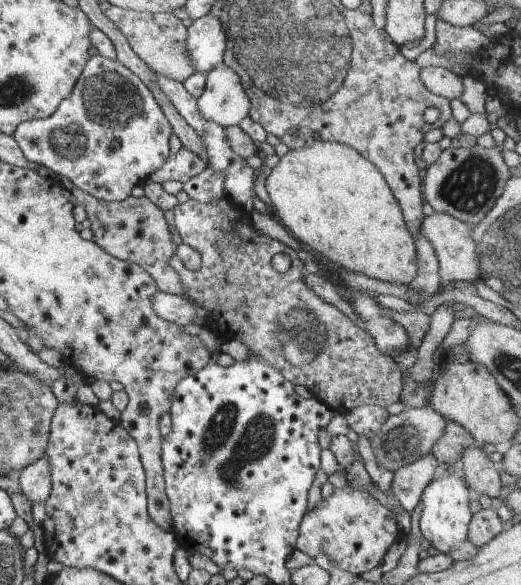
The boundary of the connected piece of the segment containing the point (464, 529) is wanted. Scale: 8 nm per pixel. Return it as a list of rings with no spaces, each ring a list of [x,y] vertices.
[[[442,468],[428,487],[424,490],[421,501],[423,512],[419,520],[422,538],[436,547],[440,554],[448,554],[458,549],[468,539],[468,528],[473,514],[468,502],[469,486],[451,468]]]

